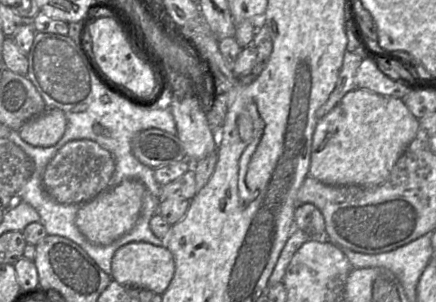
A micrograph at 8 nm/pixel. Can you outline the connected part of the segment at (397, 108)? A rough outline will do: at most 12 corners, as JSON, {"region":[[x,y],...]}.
{"region":[[356,88],[317,121],[309,176],[378,186],[416,137],[402,99]]}

